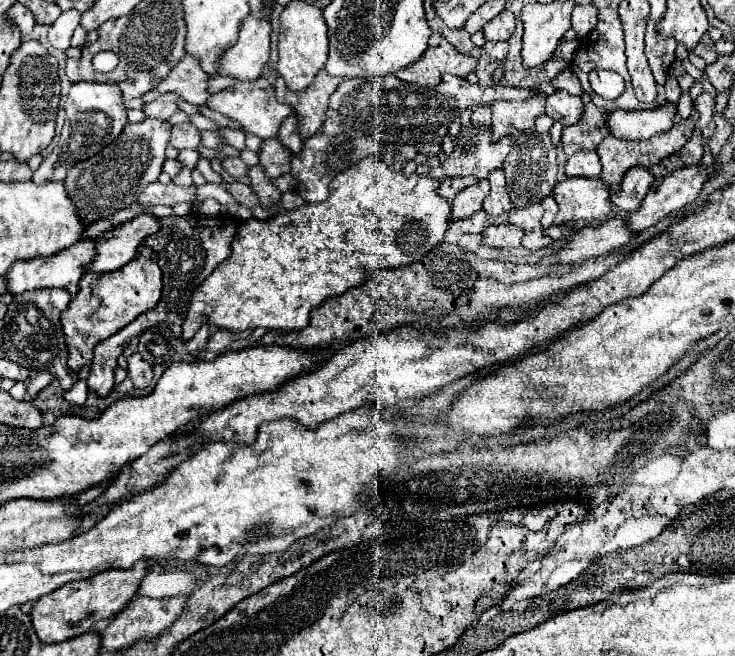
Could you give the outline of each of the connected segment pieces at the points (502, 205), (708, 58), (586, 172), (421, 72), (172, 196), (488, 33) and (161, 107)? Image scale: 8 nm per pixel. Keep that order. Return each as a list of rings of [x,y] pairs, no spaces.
[[[497,169],[495,173],[491,173],[489,183],[491,183],[491,193],[483,201],[483,211],[489,213],[489,215],[509,213],[513,209],[513,205],[509,201],[507,191],[505,191],[505,173],[503,173],[503,169]]]
[[[707,33],[701,37],[701,41],[699,41],[699,45],[693,49],[693,53],[699,55],[707,65],[711,65],[711,63],[717,59],[715,45],[713,45],[713,41],[711,41],[711,37],[709,37]]]
[[[579,151],[565,163],[567,177],[599,177],[601,163],[597,151]]]
[[[433,31],[423,57],[415,65],[411,65],[411,69],[403,69],[395,75],[407,83],[435,87],[441,83],[441,75],[451,73],[457,77],[465,77],[475,71],[475,65],[477,59],[461,55],[451,43],[447,43],[437,31]]]
[[[159,181],[147,185],[147,189],[139,195],[139,203],[149,203],[149,205],[175,205],[179,201],[193,201],[193,193],[195,193],[195,185],[189,189],[181,189],[173,183],[163,185]]]
[[[509,11],[499,13],[483,27],[483,35],[489,41],[507,41],[513,35],[513,31],[515,31],[515,17]]]
[[[159,95],[153,103],[149,103],[149,105],[143,107],[145,117],[167,121],[177,111],[175,101],[177,101],[177,95]]]

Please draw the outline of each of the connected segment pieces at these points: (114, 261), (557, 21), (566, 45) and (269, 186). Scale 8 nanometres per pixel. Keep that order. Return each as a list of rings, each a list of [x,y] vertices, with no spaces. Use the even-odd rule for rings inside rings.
[[[137,215],[135,219],[105,231],[97,237],[95,243],[95,257],[85,267],[91,273],[107,273],[117,271],[119,267],[127,265],[137,255],[137,247],[143,243],[145,237],[159,231],[159,223],[153,215]]]
[[[553,1],[549,5],[529,3],[521,11],[523,21],[523,65],[539,67],[551,59],[559,39],[571,29],[571,11],[575,1]]]
[[[561,41],[559,43],[559,49],[555,51],[555,55],[559,55],[559,57],[565,57],[565,61],[571,61],[573,59],[573,53],[577,51],[577,47],[579,47],[579,41]]]
[[[249,167],[247,177],[251,181],[251,189],[259,199],[259,205],[267,209],[269,205],[275,205],[281,199],[281,191],[271,183],[271,179],[263,177],[263,171],[259,167]]]

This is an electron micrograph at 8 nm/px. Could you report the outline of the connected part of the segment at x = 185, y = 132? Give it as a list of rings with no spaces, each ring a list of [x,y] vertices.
[[[191,123],[175,125],[175,127],[171,129],[169,145],[175,147],[177,151],[183,151],[183,149],[197,149],[197,147],[199,147],[199,131],[197,131]]]

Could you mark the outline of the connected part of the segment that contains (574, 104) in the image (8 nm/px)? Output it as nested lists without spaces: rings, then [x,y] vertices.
[[[555,91],[547,97],[547,115],[561,125],[575,125],[583,115],[581,97],[573,97],[567,91]]]

